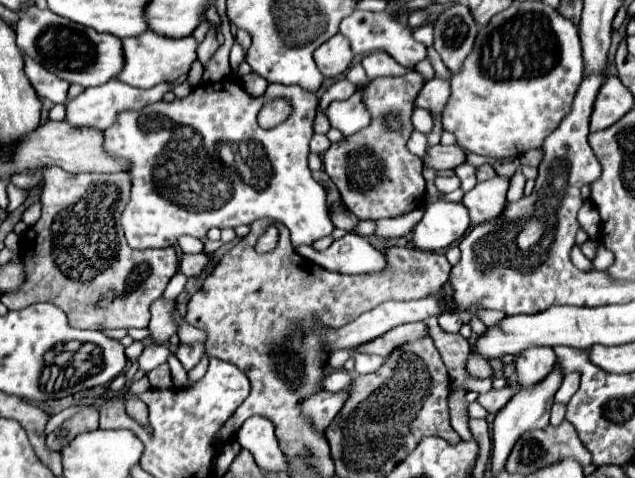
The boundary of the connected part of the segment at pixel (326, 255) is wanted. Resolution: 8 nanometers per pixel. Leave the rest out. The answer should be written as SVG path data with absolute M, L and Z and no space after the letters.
M347 232L343 238L335 240L327 250L317 252L313 248L297 248L297 252L323 266L331 272L341 274L365 274L365 272L383 272L387 268L387 260L383 252L375 250L367 238Z

